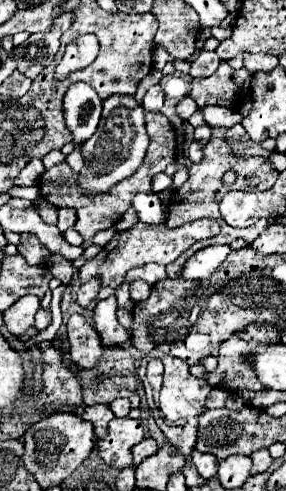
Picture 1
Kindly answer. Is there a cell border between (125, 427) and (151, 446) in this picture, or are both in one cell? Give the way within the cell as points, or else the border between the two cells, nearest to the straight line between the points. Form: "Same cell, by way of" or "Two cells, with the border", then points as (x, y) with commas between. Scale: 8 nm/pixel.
Two cells, with the border (135, 467), (133, 465), (133, 456), (131, 451), (132, 446), (135, 446), (136, 444), (138, 444), (138, 442), (141, 442), (146, 436)

